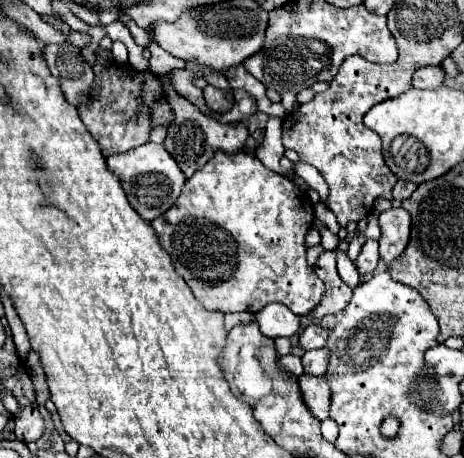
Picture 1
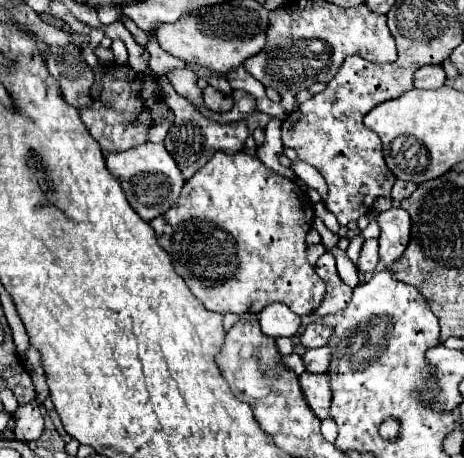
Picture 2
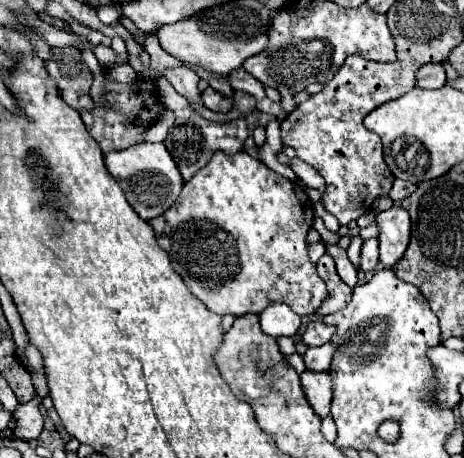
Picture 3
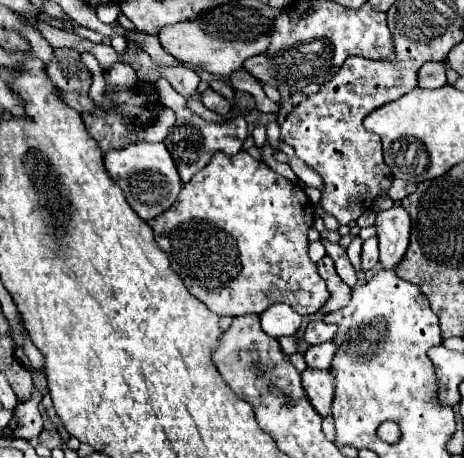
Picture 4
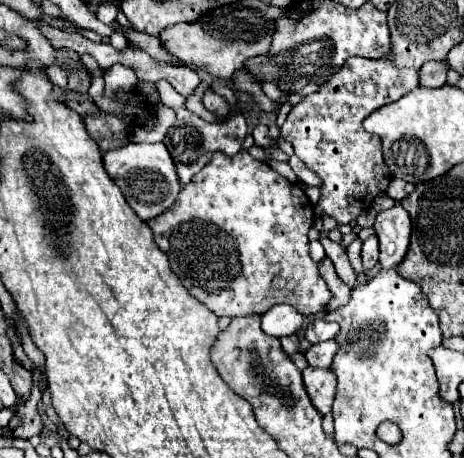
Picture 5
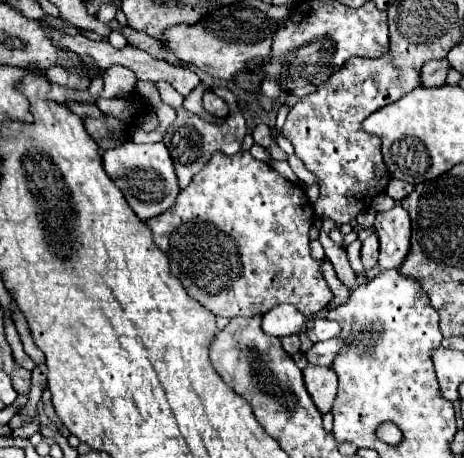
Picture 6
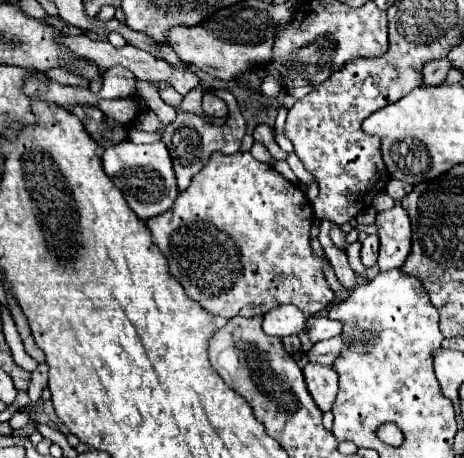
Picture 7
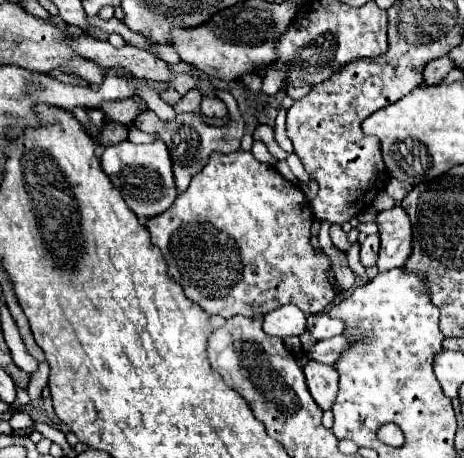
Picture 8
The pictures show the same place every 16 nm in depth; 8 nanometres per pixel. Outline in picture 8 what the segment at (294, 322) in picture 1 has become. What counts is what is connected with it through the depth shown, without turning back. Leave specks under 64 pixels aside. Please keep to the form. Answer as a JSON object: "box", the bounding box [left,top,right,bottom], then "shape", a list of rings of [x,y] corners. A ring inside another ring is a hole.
{"box":[264,304,306,338],"shape":[[[286,304],[264,314],[264,332],[268,336],[278,338],[300,336],[304,330],[306,330],[306,316],[294,304]]]}

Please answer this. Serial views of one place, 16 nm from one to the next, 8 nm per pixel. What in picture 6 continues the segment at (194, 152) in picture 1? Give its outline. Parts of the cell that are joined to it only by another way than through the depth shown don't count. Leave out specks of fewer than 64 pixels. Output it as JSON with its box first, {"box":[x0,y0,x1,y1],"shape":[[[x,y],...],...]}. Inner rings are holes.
{"box":[156,80,246,188],"shape":[[[160,80],[156,82],[158,86],[158,92],[160,92],[160,98],[164,100],[164,104],[172,106],[176,110],[176,122],[168,128],[166,136],[164,136],[164,144],[174,160],[174,166],[176,166],[176,174],[178,174],[178,182],[180,182],[180,188],[186,188],[192,180],[192,176],[196,172],[200,172],[204,168],[204,164],[210,160],[210,156],[220,150],[224,154],[236,154],[242,146],[242,140],[246,136],[246,122],[244,122],[244,116],[240,112],[237,99],[234,94],[226,87],[213,86],[212,90],[215,94],[223,98],[229,106],[229,115],[226,118],[226,122],[222,124],[210,124],[206,120],[202,120],[200,116],[188,112],[182,108],[182,102],[184,102],[184,96],[178,94],[168,82]]]}

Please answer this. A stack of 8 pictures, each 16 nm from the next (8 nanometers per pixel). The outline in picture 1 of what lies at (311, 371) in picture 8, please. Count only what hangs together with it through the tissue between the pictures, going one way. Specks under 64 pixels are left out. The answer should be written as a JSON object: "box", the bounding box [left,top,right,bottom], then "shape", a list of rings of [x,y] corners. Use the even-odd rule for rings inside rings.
{"box":[298,376,330,422],"shape":[[[300,376],[298,378],[300,394],[308,410],[322,422],[330,412],[330,388],[324,376]]]}

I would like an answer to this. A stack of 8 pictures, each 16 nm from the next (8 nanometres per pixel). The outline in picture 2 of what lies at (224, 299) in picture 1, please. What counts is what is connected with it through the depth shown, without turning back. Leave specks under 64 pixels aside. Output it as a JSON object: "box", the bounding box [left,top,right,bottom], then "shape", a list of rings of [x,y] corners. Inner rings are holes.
{"box":[150,150,326,316],"shape":[[[240,150],[236,154],[216,152],[204,168],[186,180],[176,204],[154,218],[150,226],[156,230],[160,246],[170,254],[174,270],[208,310],[258,314],[264,306],[282,302],[298,316],[304,316],[312,314],[326,294],[324,282],[306,260],[306,232],[312,228],[312,220],[312,202],[294,180],[272,172],[258,158]]]}

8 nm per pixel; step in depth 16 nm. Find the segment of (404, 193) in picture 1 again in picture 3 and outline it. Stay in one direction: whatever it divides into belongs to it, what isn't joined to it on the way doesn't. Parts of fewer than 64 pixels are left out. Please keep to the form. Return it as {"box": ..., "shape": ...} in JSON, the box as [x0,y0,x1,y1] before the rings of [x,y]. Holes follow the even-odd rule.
{"box":[390,180,416,200],"shape":[[[396,180],[394,186],[392,186],[392,190],[390,190],[390,198],[392,198],[392,200],[404,200],[404,198],[408,198],[414,190],[416,190],[416,184],[404,182],[404,180]]]}

